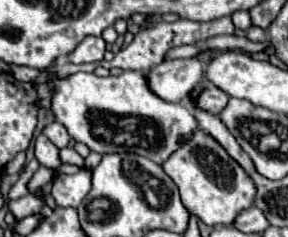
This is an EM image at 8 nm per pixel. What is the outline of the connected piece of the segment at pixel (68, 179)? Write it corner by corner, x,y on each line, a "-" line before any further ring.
82,168
78,174
56,174
52,182
52,196
58,206
72,206
78,208
78,204
86,198
90,190
90,170

